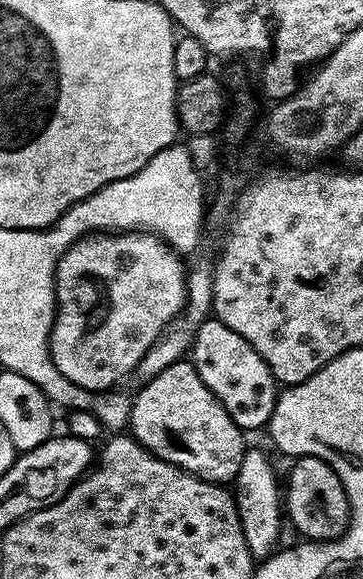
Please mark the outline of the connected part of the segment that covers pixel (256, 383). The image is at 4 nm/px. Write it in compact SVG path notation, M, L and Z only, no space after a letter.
M218 319L202 321L195 332L195 340L189 350L189 360L197 375L213 391L213 395L229 411L233 423L244 431L259 429L270 422L277 396L277 382L269 371L265 359L253 351L253 347L237 331L225 327Z

